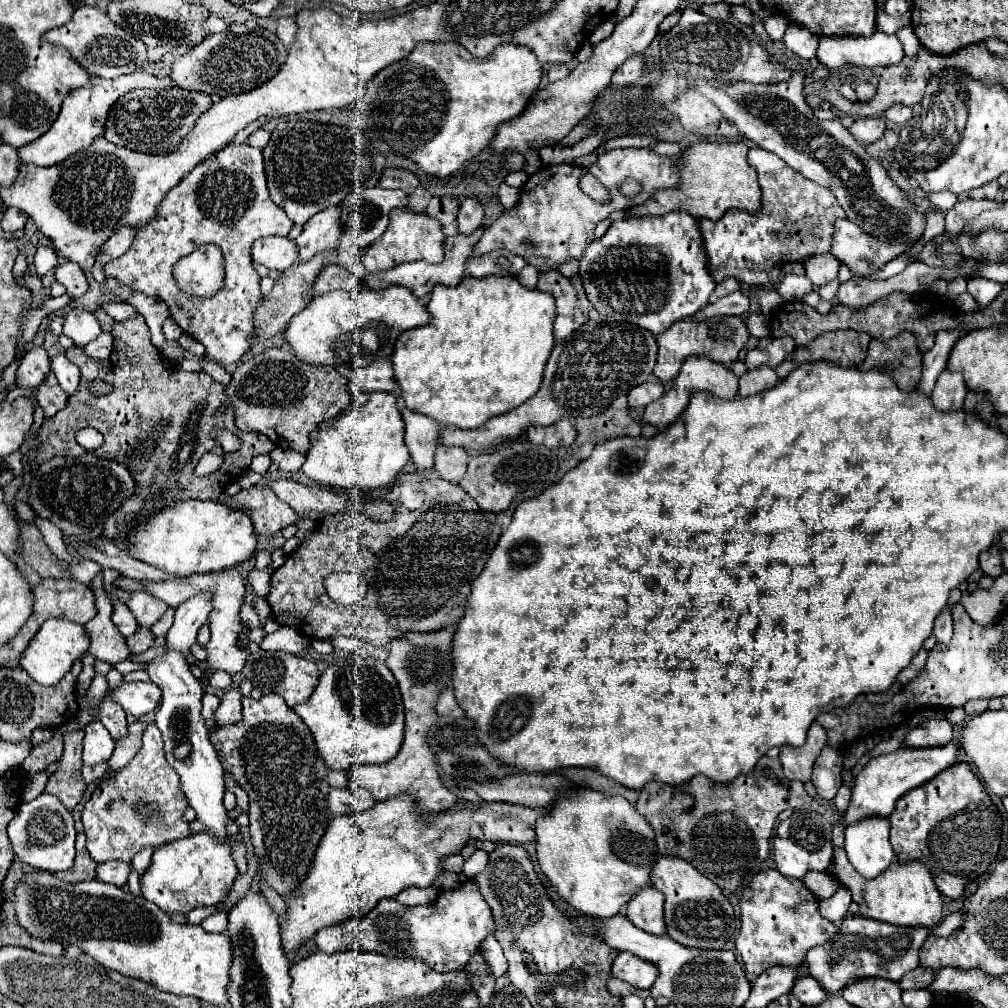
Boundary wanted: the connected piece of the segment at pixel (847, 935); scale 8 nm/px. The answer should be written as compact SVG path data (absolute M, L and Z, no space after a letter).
M848 915L836 939L832 943L826 943L824 947L814 947L806 955L808 971L814 979L822 983L822 987L830 993L840 991L844 985L862 979L862 977L886 977L890 981L900 981L900 977L912 969L916 969L918 963L918 951L924 945L926 937L930 935L930 929L924 927L900 927L890 923L880 923L866 917L854 917Z

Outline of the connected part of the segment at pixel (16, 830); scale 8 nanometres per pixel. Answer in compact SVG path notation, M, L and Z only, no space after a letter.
M42 793L38 799L22 803L8 825L8 837L10 837L16 857L34 869L58 873L72 867L74 853L76 853L74 819L70 811L64 805L60 805L58 799L52 795Z

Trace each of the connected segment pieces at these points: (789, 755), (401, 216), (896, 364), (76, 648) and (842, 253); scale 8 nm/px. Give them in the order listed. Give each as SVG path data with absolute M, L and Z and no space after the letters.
M812 723L812 727L808 729L808 739L802 747L782 747L780 749L780 761L784 767L784 775L788 779L798 779L802 783L808 783L812 775L812 765L824 745L826 745L824 727L818 723Z
M394 209L390 213L390 223L388 229L380 239L376 239L368 251L362 257L362 263L366 271L376 273L384 269L398 267L408 261L428 261L428 263L440 263L444 259L444 239L446 235L442 233L442 225L438 219L422 213L414 213L410 209Z
M904 331L886 341L872 339L868 347L868 355L860 365L860 369L872 369L874 365L900 369L900 371L890 371L898 387L902 391L914 389L922 377L922 353L920 353L916 335L910 331Z
M48 619L24 649L20 667L26 669L28 675L40 685L56 685L72 669L72 663L88 651L88 645L90 639L82 625L66 619Z
M838 219L834 223L834 243L830 253L846 263L852 275L868 275L870 271L904 253L904 249L908 249L906 243L872 239L872 235L864 233L864 229L848 219Z

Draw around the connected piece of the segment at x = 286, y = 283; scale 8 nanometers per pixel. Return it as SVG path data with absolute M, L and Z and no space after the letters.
M330 251L330 253L324 253L324 255L316 255L316 259L310 259L308 263L292 265L290 269L286 269L282 273L282 277L276 281L276 285L272 289L272 295L264 297L264 301L256 309L256 337L270 339L272 335L280 333L288 325L288 321L306 307L308 287L312 287L312 279L316 279L316 271L320 271L320 267L324 267L328 261L332 261L334 253L336 251Z

